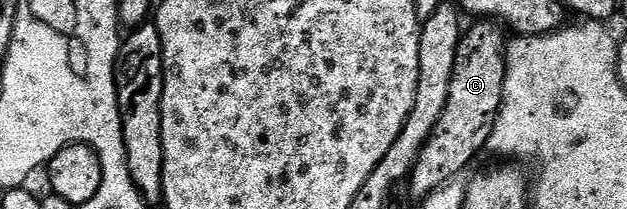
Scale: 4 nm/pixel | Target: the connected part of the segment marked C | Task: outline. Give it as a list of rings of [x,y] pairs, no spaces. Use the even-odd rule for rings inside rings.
[[[475,22],[462,33],[459,49],[456,51],[455,69],[449,86],[448,102],[441,114],[436,128],[432,131],[424,147],[420,150],[418,163],[415,164],[409,184],[419,184],[419,192],[442,187],[452,178],[458,177],[466,160],[471,160],[475,152],[483,152],[487,147],[487,139],[493,134],[495,123],[499,117],[499,107],[503,104],[503,87],[507,73],[505,55],[504,29],[495,22]]]

